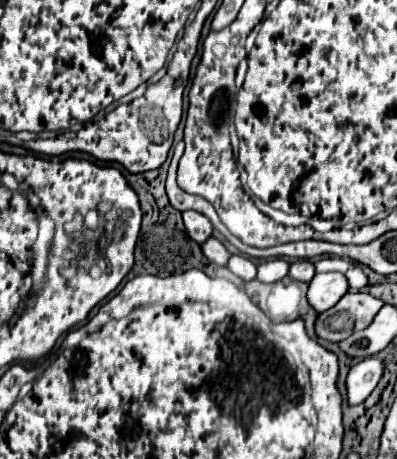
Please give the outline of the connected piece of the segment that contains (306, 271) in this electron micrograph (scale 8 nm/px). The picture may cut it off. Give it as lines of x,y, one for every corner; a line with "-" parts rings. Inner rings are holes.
300,260
300,262
294,262
290,266
290,278
294,280
300,280
300,282
310,282
314,278
316,270
314,270
314,264
310,260

